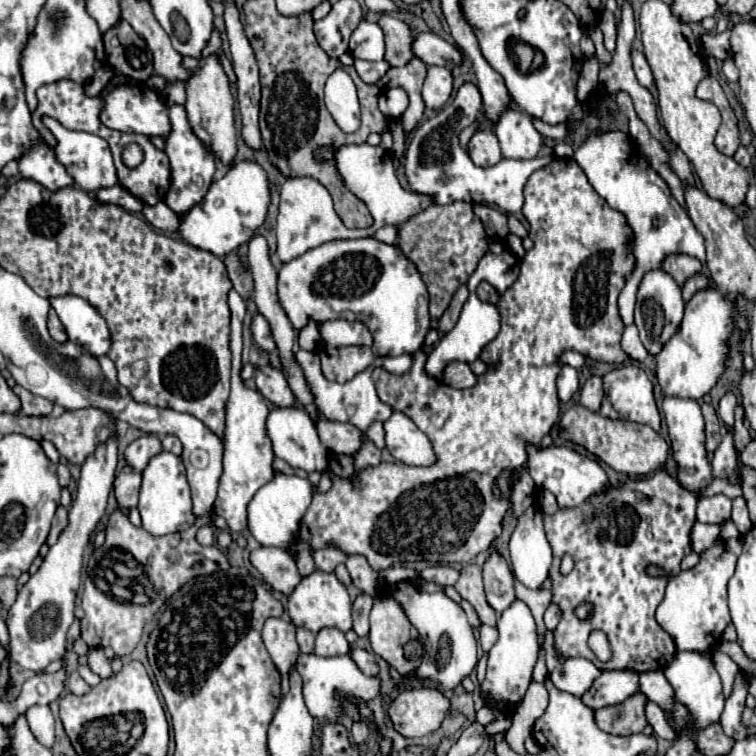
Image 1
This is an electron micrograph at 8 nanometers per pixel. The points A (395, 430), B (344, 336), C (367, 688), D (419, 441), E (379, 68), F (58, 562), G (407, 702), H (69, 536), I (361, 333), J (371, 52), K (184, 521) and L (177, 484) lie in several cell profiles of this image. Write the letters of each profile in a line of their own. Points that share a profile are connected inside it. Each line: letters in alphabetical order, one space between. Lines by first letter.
A D
B I
C
E
F H
G
J
K L

